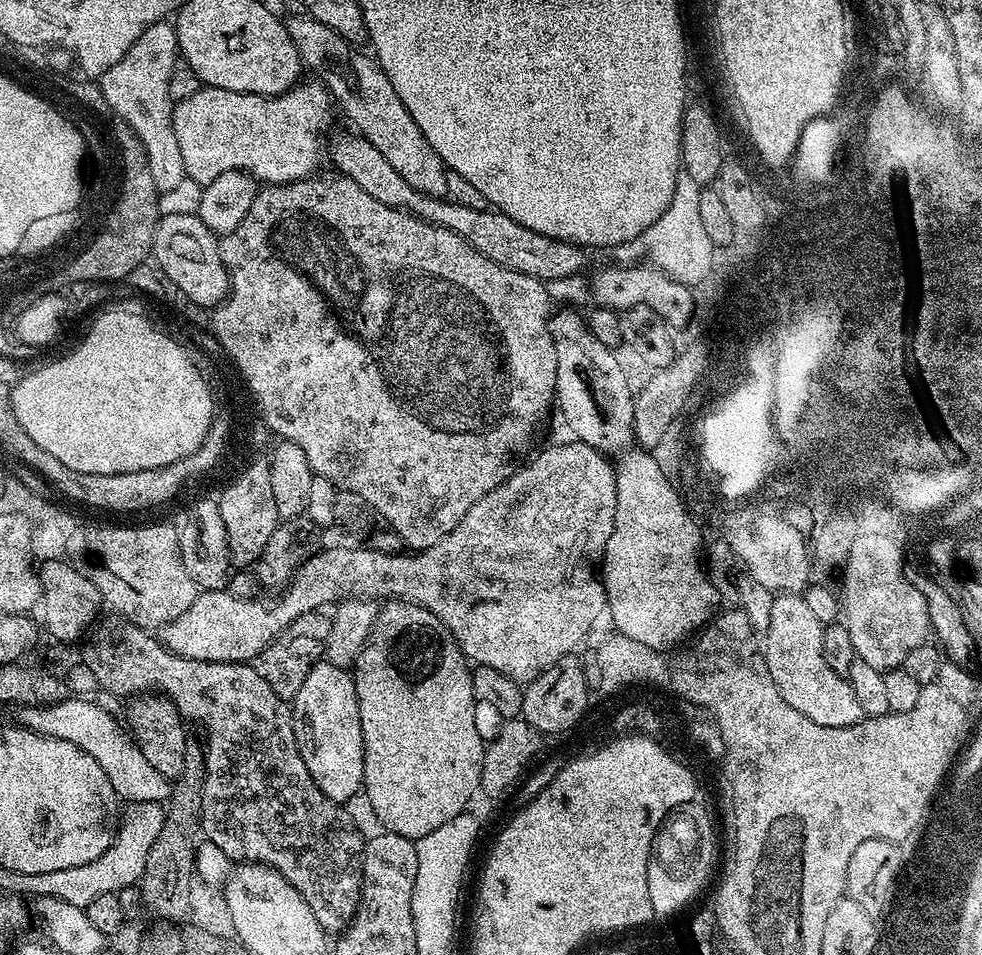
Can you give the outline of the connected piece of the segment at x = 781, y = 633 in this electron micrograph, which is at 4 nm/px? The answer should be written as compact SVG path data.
M795 592L777 595L770 606L770 626L763 632L768 638L766 666L770 670L770 678L774 678L774 686L778 686L782 698L786 698L786 702L790 702L790 706L794 706L798 714L806 714L806 718L810 718L810 722L818 722L818 726L854 726L865 719L865 714L847 679L834 674L834 670L830 670L830 665L826 663L826 658L822 658L823 633L824 625L818 622L816 615L806 606L803 595Z

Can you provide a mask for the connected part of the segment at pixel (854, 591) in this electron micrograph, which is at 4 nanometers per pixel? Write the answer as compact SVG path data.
M868 556L868 562L846 560L842 567L842 574L844 574L842 622L846 626L846 630L850 630L850 638L854 641L857 660L870 662L870 666L881 670L901 667L910 650L926 643L924 636L896 636L896 627L908 628L911 624L921 624L924 630L931 629L926 598L907 580L903 569L904 561L903 557L882 559Z

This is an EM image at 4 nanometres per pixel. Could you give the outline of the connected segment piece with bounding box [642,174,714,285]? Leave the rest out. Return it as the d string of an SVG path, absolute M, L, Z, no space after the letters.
M679 175L673 188L669 205L656 222L644 231L642 245L648 251L653 265L672 280L684 285L690 285L694 280L704 276L708 268L709 253L713 249L706 229L702 227L702 218L698 211L698 198L702 185L694 182L694 178Z

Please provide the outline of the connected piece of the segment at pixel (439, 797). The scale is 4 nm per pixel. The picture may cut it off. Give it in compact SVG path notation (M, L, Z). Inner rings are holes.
M390 600L379 609L376 621L373 623L367 644L358 653L354 665L354 679L358 694L358 718L362 718L362 742L364 743L364 787L363 795L368 795L368 804L374 815L380 819L381 829L401 833L413 842L421 840L430 830L438 830L450 818L461 816L472 804L469 792L477 788L476 778L480 762L484 759L486 747L485 737L480 737L480 728L476 725L476 708L478 701L472 685L472 668L470 661L460 649L460 643L452 637L452 631L446 627L430 610L413 604L411 600Z

